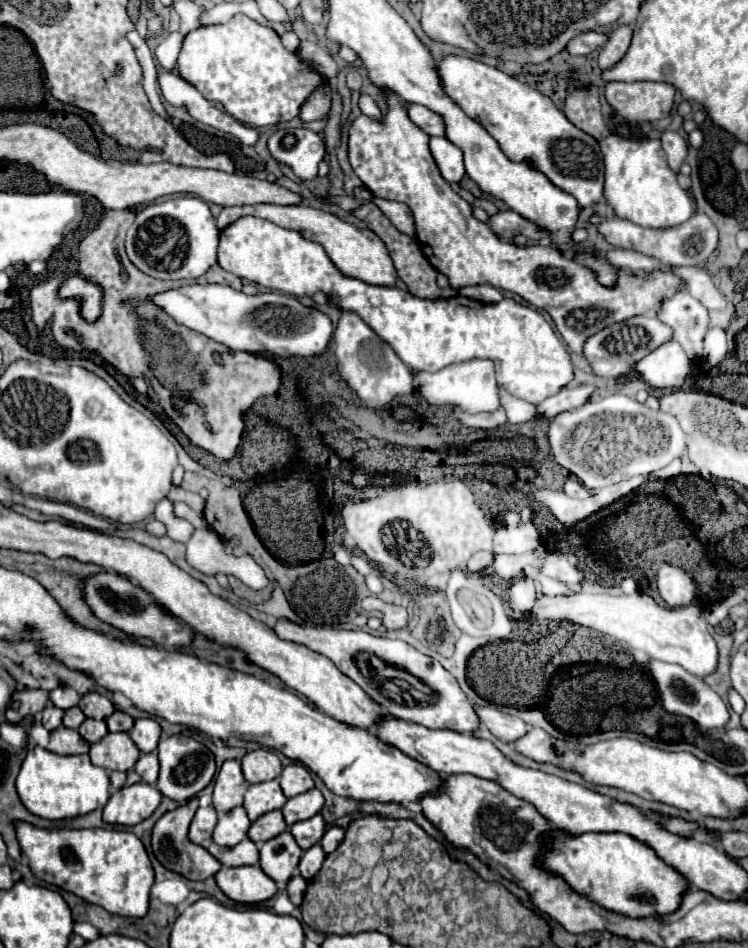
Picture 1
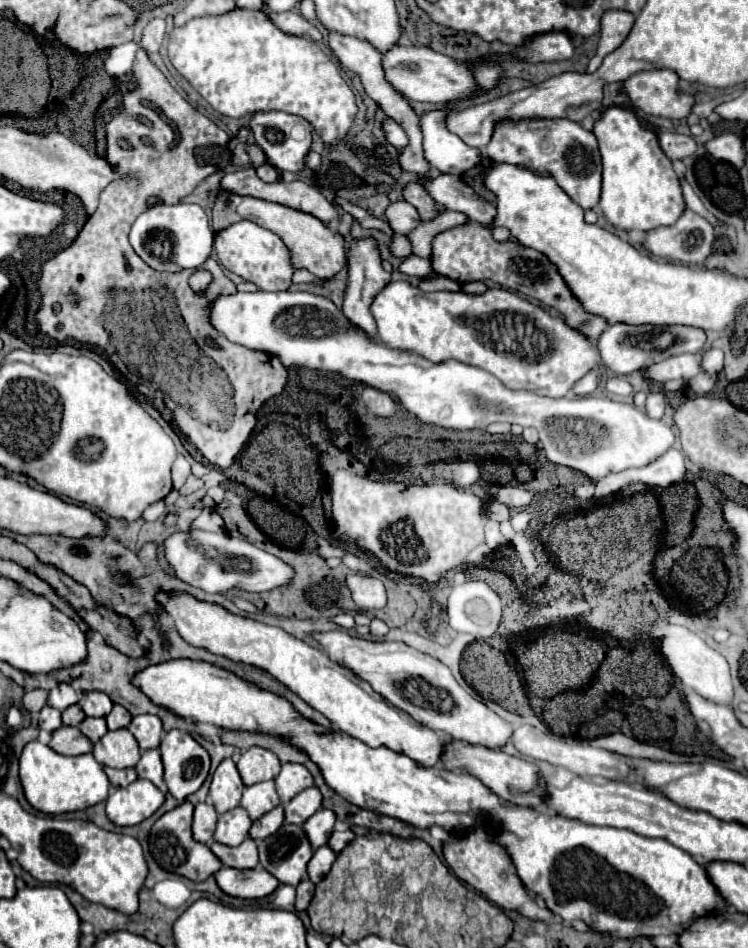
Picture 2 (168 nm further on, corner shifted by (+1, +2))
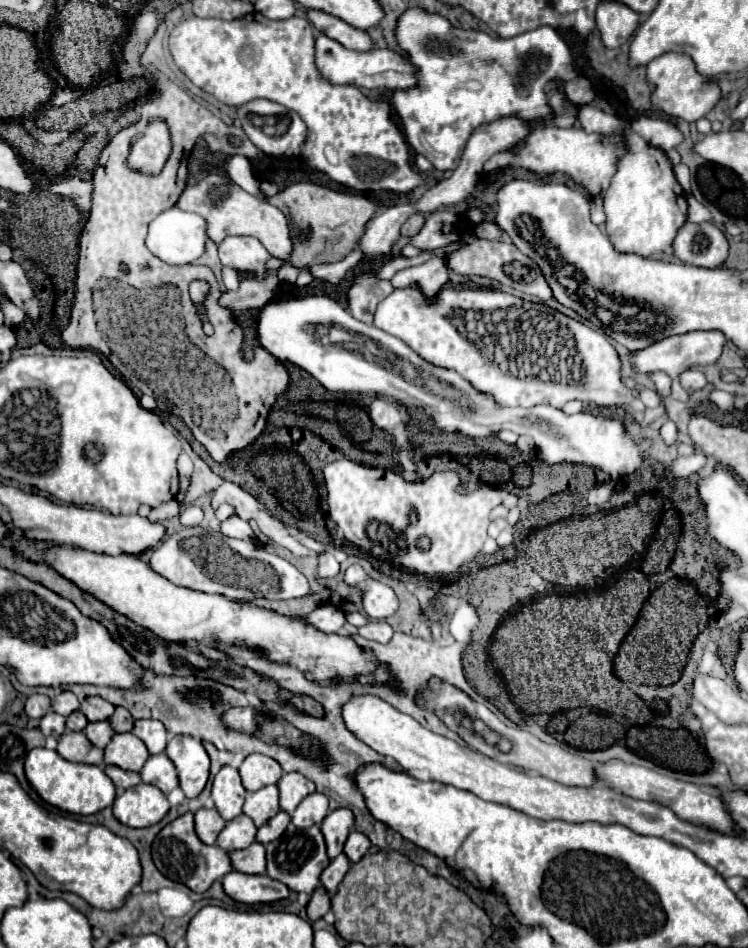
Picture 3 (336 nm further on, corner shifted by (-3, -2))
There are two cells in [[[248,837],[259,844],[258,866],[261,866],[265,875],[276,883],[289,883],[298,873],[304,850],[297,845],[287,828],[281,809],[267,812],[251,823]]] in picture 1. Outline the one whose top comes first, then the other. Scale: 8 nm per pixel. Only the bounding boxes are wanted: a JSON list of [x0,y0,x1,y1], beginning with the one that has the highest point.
[[248,810,287,844],[258,828,304,883]]

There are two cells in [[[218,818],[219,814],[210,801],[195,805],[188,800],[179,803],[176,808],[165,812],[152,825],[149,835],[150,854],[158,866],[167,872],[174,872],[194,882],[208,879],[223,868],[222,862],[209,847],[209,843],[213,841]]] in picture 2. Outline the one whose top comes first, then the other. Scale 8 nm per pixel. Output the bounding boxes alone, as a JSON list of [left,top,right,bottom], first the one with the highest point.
[[149,800,223,882],[191,801,219,845]]

